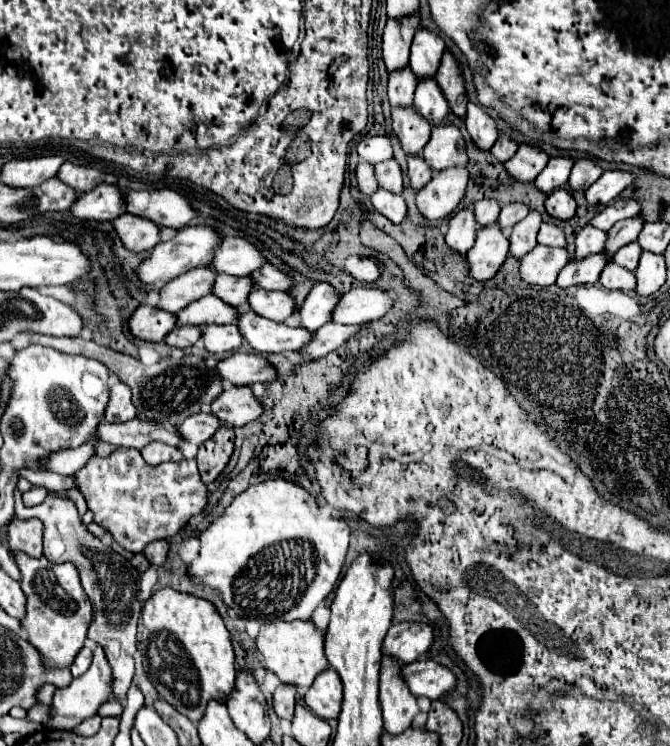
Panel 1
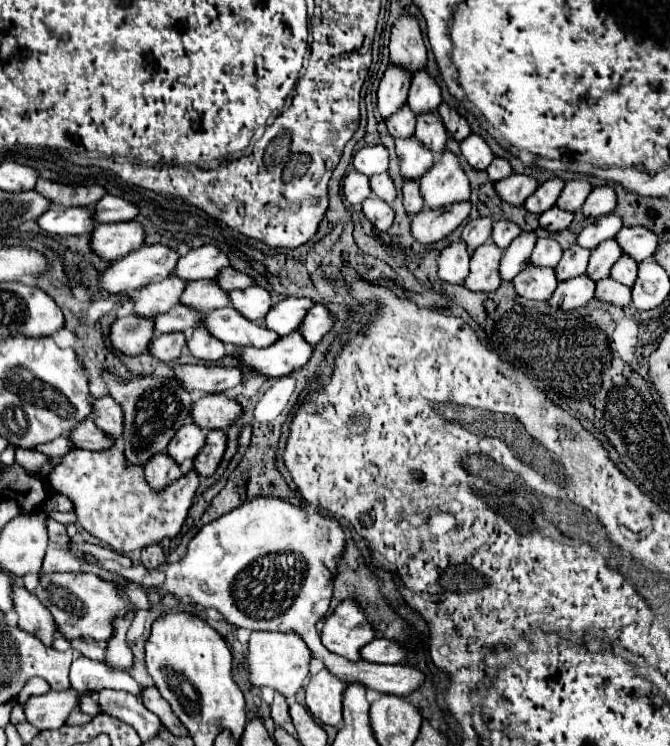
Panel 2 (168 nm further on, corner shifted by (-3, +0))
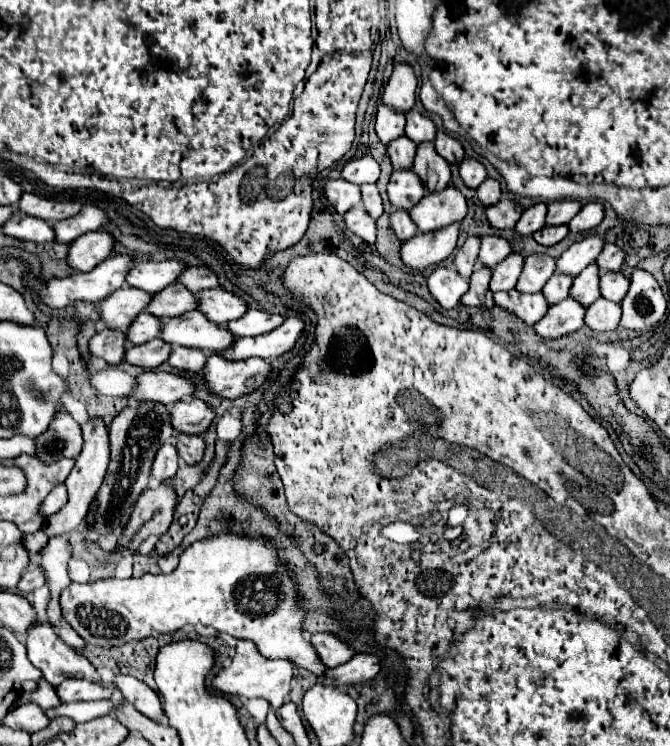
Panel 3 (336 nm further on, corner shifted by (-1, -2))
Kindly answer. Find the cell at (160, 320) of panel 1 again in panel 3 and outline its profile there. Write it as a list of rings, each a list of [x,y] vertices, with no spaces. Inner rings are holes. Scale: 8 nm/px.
[[[103,328],[89,342],[91,354],[103,358],[107,364],[121,364],[127,350],[125,346],[127,346],[125,332],[113,328]]]

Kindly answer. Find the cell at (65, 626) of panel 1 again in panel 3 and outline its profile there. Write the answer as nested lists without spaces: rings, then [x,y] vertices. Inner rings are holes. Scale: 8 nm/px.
[[[225,532],[221,536],[207,536],[199,542],[193,542],[183,550],[179,566],[171,574],[145,574],[141,578],[109,578],[97,580],[89,584],[69,584],[61,596],[61,612],[63,618],[73,626],[73,630],[87,644],[103,644],[117,642],[125,644],[135,638],[145,638],[151,632],[175,632],[185,628],[187,624],[205,624],[213,626],[219,632],[231,634],[235,638],[253,640],[267,658],[289,658],[297,666],[313,672],[321,682],[327,674],[327,666],[321,662],[315,652],[309,636],[305,636],[303,622],[307,616],[307,608],[303,606],[303,596],[299,592],[299,584],[295,580],[295,572],[281,560],[279,548],[275,540],[267,536],[243,536],[237,532]]]

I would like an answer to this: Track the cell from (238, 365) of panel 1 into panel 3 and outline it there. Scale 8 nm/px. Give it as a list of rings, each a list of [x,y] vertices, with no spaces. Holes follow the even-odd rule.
[[[149,370],[139,374],[139,386],[135,390],[137,400],[153,400],[161,404],[175,404],[179,400],[191,400],[197,386],[185,374]]]

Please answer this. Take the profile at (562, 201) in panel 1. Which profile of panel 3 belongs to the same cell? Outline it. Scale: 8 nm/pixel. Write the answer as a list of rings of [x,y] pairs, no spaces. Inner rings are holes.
[[[563,224],[563,226],[543,226],[533,234],[533,238],[543,246],[553,246],[553,244],[561,242],[567,234],[569,234],[567,224]]]

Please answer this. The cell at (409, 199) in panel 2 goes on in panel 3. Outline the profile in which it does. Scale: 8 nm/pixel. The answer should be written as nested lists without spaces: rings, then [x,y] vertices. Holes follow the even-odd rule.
[[[395,210],[391,214],[391,226],[393,226],[393,230],[395,230],[395,234],[401,242],[405,242],[405,240],[409,240],[411,236],[417,234],[417,226],[411,220],[409,212],[405,212],[405,210]]]

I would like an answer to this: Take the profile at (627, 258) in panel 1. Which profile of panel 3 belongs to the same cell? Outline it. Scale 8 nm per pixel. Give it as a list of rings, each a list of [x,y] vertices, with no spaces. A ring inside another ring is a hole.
[[[603,272],[601,274],[601,296],[621,302],[629,290],[629,278],[623,272]]]

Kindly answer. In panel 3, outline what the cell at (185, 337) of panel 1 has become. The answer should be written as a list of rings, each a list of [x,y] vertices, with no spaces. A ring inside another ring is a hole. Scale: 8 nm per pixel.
[[[155,338],[155,340],[149,340],[147,344],[129,346],[125,360],[129,364],[141,366],[145,370],[153,370],[153,368],[161,366],[163,362],[167,362],[169,354],[171,354],[171,344],[161,338]]]

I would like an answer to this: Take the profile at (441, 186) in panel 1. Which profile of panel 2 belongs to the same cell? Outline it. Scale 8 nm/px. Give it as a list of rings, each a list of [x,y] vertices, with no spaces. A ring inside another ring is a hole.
[[[459,202],[453,206],[445,206],[441,210],[423,208],[419,214],[411,218],[411,234],[413,238],[427,246],[447,238],[471,212],[469,202]]]

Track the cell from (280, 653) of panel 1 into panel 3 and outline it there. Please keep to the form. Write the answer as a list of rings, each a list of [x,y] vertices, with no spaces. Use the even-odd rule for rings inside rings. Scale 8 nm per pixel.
[[[239,640],[235,648],[233,664],[215,676],[213,686],[225,694],[235,694],[245,698],[265,698],[277,710],[283,706],[283,702],[287,702],[293,676],[295,676],[295,664],[291,660],[265,658],[251,640]]]

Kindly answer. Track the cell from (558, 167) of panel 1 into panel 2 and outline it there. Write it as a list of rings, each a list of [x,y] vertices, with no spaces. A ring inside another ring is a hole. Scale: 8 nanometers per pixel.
[[[553,178],[553,180],[547,180],[545,184],[541,184],[527,200],[525,200],[525,210],[529,210],[531,214],[543,214],[545,210],[553,208],[559,194],[563,190],[563,180],[559,178]]]

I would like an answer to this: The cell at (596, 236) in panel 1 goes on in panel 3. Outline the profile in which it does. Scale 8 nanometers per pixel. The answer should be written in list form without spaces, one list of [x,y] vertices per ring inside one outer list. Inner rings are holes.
[[[555,272],[555,274],[549,278],[549,282],[543,286],[541,292],[545,294],[545,298],[547,298],[549,304],[557,304],[559,300],[563,300],[563,298],[569,296],[571,284],[573,284],[573,276]]]

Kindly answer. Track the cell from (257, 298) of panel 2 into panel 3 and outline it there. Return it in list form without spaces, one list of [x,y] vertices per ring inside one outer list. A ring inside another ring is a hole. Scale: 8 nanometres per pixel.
[[[211,288],[199,294],[199,310],[211,316],[215,324],[225,326],[227,322],[241,318],[247,312],[247,304],[241,296],[233,292],[227,292],[223,288]]]

